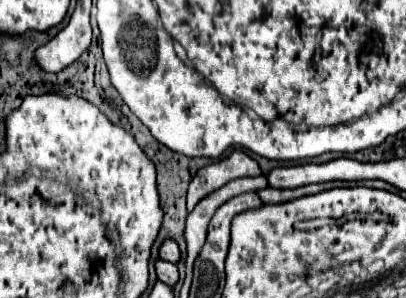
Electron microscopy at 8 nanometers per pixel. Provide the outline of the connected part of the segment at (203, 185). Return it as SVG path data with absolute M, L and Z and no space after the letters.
M236 149L226 159L206 165L196 173L188 189L188 211L192 211L204 197L224 187L228 181L238 177L258 177L262 171L254 159L250 159L244 151Z

